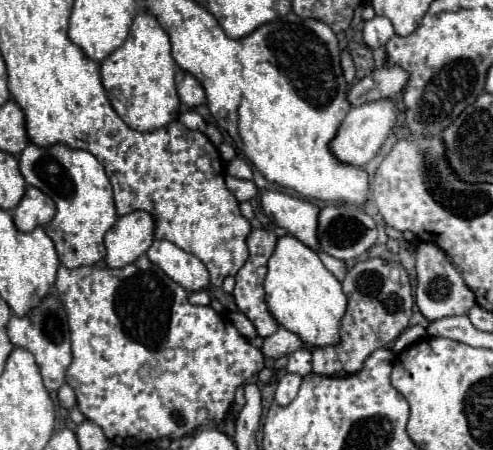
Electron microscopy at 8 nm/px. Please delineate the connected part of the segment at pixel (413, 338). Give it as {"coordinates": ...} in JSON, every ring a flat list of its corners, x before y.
{"coordinates":[[414,325,414,327,408,327,390,347,392,347,392,351,394,353,400,353,402,349,408,349,410,345,414,345,416,341,420,341,420,339,424,339,428,333,426,333,426,329,422,327,422,325]]}

